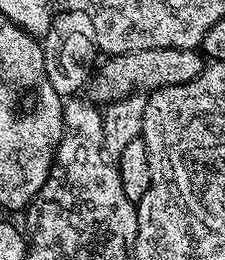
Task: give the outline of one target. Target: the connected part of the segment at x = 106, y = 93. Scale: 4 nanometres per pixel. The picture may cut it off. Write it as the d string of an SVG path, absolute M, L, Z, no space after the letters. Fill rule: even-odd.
M149 48L148 51L135 51L112 54L96 68L89 83L90 100L99 105L112 103L119 98L127 97L133 92L154 91L165 86L177 86L191 82L194 75L203 73L205 59L202 54L194 54L189 49ZM191 57L193 68L191 69Z

